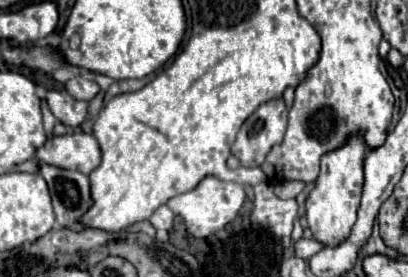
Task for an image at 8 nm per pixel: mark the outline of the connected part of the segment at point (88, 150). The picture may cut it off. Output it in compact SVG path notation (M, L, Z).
M86 132L52 136L36 152L36 158L44 164L90 174L100 166L100 146L96 138Z

